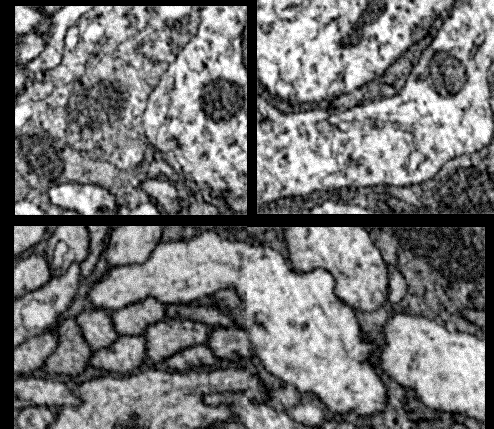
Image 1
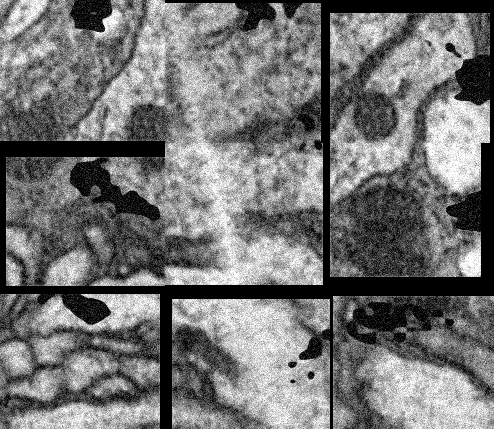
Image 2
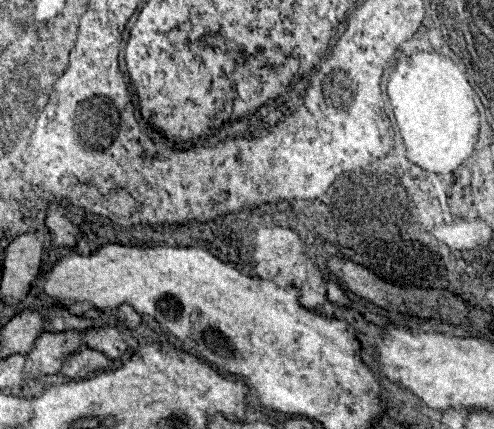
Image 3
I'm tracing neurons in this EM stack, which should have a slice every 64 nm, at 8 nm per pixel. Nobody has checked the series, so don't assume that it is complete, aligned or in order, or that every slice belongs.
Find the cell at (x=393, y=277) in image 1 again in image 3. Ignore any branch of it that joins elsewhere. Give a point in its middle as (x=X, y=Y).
(x=339, y=299)

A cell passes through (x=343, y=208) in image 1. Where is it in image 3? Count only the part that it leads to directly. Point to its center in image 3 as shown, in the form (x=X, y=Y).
(x=278, y=256)

